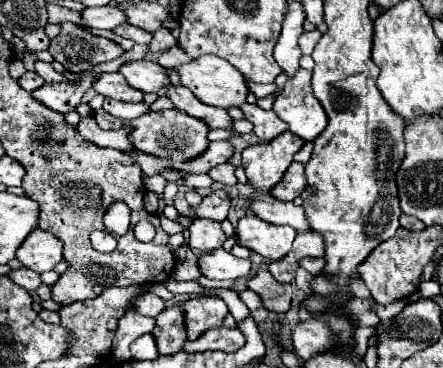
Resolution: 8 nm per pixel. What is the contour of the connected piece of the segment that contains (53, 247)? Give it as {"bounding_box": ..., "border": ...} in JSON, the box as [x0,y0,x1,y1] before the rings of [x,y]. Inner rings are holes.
{"bounding_box":[16,228,64,274],"border":[[[36,228],[28,236],[28,240],[24,240],[24,244],[18,248],[16,258],[26,268],[42,274],[42,272],[54,270],[56,264],[64,260],[62,258],[62,244],[54,234]]]}

